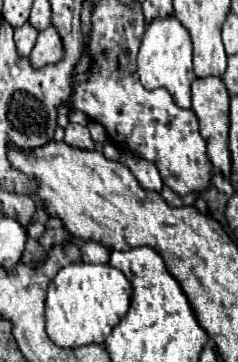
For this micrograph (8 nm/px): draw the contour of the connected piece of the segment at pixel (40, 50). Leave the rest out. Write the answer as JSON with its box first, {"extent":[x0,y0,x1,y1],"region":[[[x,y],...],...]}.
{"extent":[29,26,65,68],"region":[[[49,26],[43,32],[39,32],[35,50],[29,56],[31,64],[35,68],[41,68],[45,64],[57,64],[63,58],[65,58],[65,46],[63,46],[63,38],[55,30],[55,26]]]}

